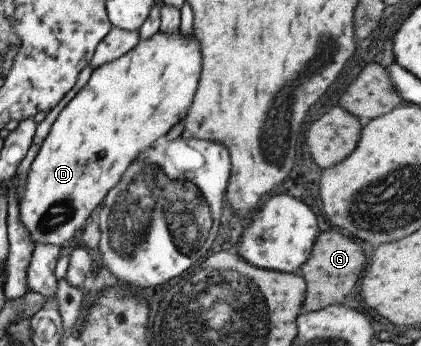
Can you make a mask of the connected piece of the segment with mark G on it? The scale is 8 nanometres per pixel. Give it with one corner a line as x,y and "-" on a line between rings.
332,228
319,231
314,239
312,250
309,252
308,260
305,260
298,270
306,285
301,312
312,312
328,305
340,304
344,296
358,282
362,270
364,270
364,254
354,240
344,238

